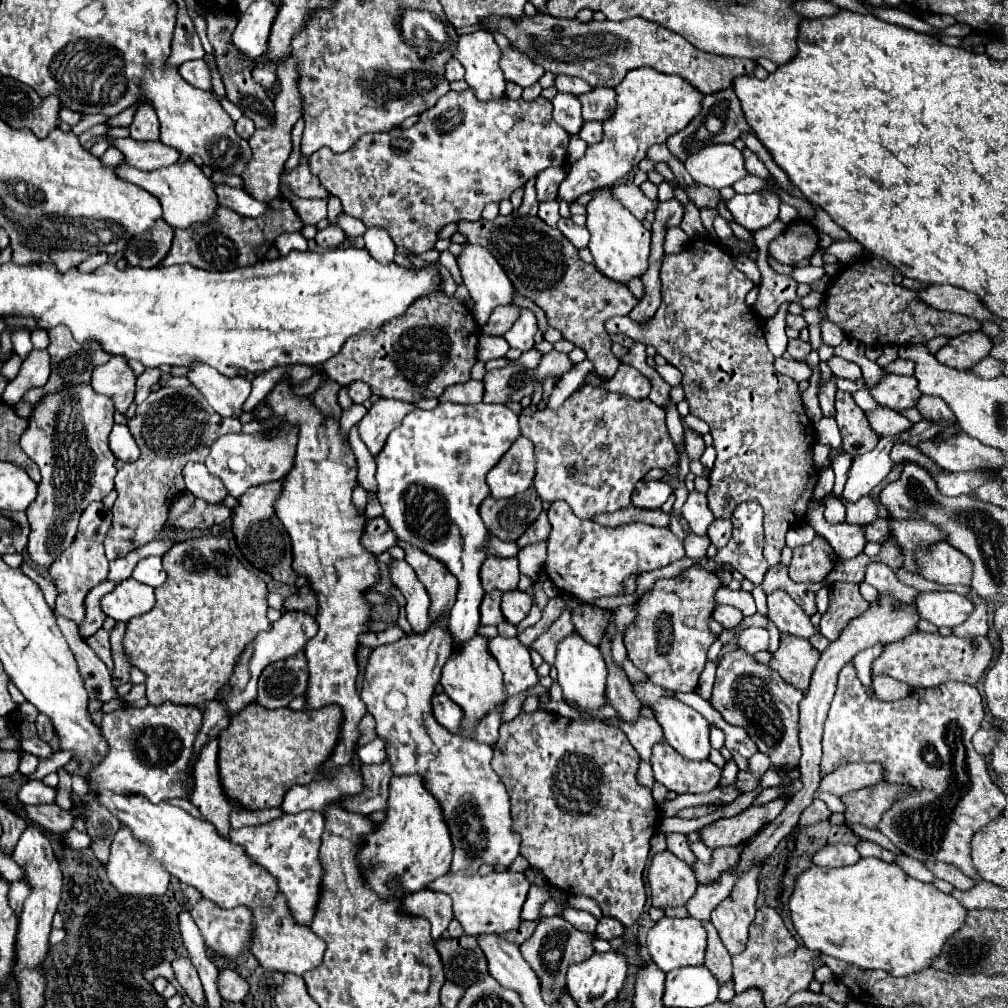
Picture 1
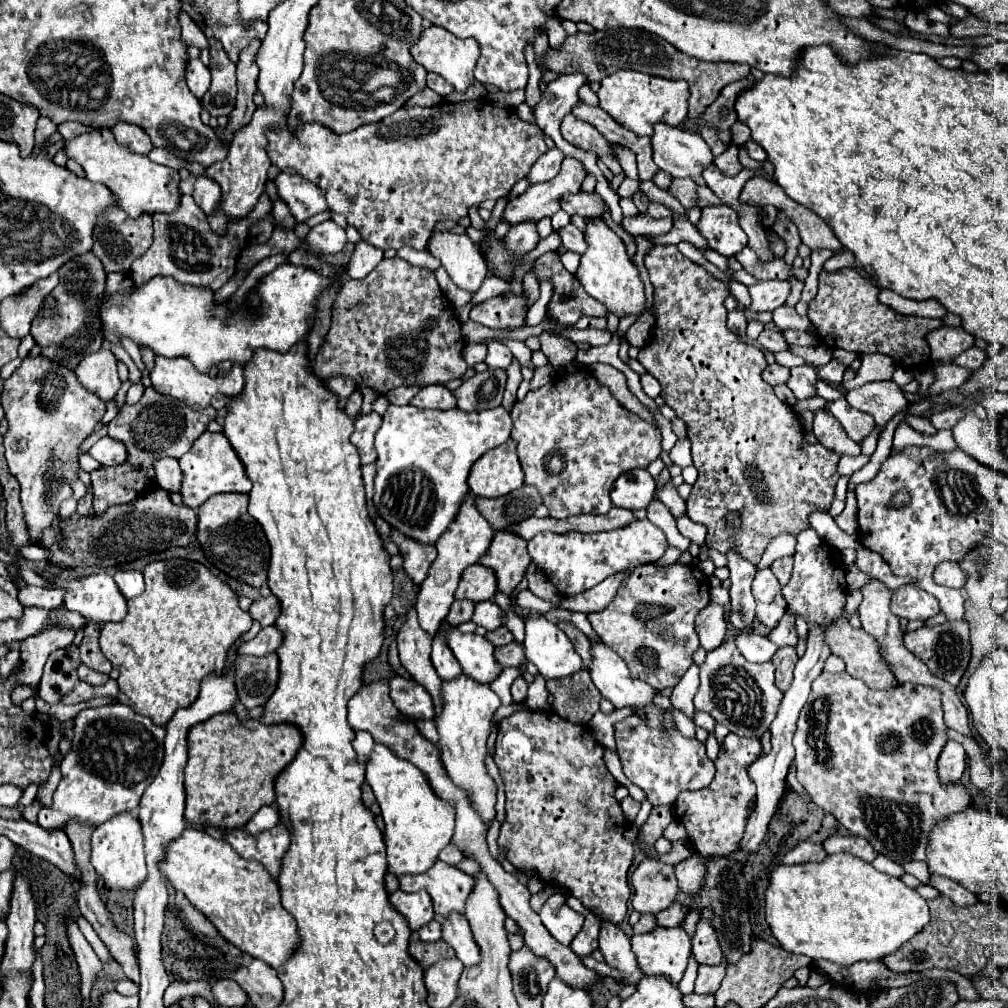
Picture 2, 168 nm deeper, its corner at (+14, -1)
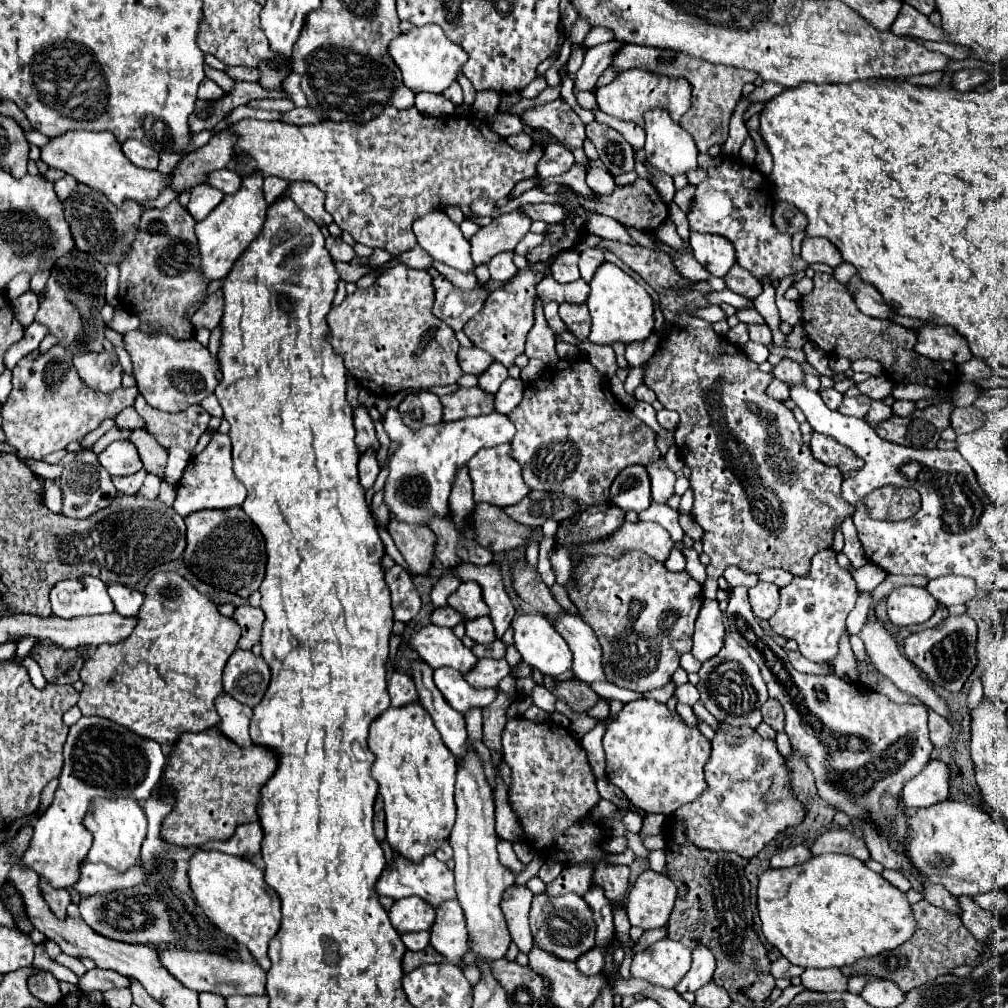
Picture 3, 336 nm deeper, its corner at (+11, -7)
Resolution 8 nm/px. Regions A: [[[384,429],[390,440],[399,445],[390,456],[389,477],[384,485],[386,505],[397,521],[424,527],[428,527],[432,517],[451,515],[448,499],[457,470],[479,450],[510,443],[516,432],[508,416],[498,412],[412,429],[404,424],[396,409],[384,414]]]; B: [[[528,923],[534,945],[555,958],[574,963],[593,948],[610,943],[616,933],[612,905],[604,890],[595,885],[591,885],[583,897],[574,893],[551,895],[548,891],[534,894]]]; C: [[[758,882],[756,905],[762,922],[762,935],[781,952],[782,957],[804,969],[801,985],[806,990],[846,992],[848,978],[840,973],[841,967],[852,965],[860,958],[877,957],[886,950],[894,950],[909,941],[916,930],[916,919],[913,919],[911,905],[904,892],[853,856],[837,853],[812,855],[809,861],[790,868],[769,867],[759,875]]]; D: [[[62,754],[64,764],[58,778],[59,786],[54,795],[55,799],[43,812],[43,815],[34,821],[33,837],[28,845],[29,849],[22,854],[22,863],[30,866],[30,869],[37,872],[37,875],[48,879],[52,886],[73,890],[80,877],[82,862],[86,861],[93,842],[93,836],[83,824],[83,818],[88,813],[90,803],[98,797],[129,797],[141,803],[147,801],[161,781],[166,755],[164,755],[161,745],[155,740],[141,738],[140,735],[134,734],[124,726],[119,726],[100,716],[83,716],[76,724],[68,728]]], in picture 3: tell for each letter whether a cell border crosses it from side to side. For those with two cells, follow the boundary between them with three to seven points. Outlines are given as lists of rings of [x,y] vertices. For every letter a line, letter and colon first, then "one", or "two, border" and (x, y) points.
A: one
B: two, border (582, 897), (593, 915), (596, 925), (595, 942), (597, 946)
C: two, border (804, 969), (833, 967), (838, 970)
D: one

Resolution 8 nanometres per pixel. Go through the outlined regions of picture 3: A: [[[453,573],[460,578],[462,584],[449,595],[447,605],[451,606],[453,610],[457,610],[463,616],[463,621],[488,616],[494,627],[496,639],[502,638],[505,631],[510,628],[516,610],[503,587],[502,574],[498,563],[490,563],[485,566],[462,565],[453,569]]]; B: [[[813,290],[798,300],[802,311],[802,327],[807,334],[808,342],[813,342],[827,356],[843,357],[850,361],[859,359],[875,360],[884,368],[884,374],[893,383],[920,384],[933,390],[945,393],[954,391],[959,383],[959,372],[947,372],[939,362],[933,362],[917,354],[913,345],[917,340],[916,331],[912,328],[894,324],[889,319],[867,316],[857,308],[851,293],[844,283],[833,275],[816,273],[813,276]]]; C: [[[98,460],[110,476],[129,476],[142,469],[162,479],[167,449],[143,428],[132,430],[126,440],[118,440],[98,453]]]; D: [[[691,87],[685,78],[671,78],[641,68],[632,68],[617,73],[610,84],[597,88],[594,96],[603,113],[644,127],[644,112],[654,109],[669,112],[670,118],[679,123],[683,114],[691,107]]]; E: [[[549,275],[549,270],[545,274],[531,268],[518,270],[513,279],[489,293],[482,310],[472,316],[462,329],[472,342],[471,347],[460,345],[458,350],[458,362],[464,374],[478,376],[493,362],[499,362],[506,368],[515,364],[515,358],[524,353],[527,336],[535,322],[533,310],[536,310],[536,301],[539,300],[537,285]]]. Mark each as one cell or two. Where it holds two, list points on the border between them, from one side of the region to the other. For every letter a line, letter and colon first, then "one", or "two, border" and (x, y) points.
A: two, border (462, 581), (472, 580), (480, 587), (482, 599), (489, 610), (488, 617)
B: one
C: two, border (127, 439), (134, 445), (144, 468)
D: one
E: two, border (472, 345), (486, 350), (496, 361)

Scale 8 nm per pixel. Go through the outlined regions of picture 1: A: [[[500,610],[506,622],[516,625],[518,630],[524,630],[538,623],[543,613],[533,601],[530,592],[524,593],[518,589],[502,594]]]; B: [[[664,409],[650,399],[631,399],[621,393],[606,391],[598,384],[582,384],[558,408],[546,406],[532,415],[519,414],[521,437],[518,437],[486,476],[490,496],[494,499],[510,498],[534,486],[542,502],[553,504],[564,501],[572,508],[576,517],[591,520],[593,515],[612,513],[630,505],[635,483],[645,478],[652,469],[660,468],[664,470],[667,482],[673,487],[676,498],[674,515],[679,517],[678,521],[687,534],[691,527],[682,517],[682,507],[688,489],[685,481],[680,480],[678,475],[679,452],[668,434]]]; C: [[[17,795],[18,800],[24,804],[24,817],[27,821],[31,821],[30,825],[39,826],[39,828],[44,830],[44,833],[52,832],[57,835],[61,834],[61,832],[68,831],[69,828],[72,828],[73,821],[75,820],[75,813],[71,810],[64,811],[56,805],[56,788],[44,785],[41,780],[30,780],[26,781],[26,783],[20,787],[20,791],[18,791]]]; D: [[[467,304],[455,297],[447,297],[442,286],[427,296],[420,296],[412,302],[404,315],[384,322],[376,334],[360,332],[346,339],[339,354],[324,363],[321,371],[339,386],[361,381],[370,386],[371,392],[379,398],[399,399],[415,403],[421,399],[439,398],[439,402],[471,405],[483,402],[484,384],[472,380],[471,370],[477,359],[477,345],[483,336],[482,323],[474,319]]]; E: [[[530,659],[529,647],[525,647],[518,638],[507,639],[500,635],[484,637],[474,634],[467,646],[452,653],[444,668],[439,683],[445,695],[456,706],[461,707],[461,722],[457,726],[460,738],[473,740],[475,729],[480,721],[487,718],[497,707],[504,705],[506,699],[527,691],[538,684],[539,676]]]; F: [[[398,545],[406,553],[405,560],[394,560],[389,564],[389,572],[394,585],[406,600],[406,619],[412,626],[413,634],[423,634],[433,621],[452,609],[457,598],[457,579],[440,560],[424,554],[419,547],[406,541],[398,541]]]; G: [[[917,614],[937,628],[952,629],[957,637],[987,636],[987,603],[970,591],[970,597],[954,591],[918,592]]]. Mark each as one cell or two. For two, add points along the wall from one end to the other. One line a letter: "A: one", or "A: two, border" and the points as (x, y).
A: two, border (533, 601), (524, 618), (517, 626)
B: two, border (521, 436), (525, 436), (533, 446), (535, 457), (533, 485)
C: two, border (55, 802), (39, 804), (24, 804)
D: two, border (471, 378), (463, 383), (450, 384), (439, 397)
E: two, border (488, 638), (486, 647), (488, 653), (499, 666), (507, 697)
F: two, border (404, 560), (413, 569), (429, 597), (428, 616), (433, 620)
G: two, border (969, 597), (972, 603), (972, 610), (964, 620), (952, 629)

